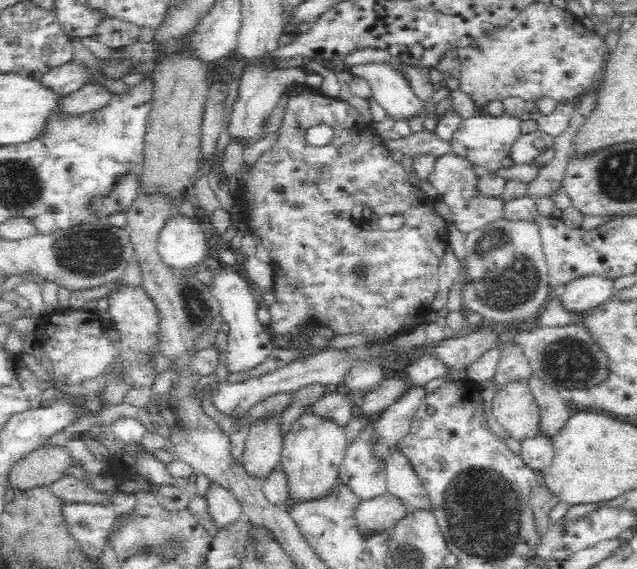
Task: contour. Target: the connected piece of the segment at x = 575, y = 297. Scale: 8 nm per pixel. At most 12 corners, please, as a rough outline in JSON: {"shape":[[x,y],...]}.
{"shape":[[574,279],[560,292],[566,312],[586,313],[613,294],[612,281]]}

